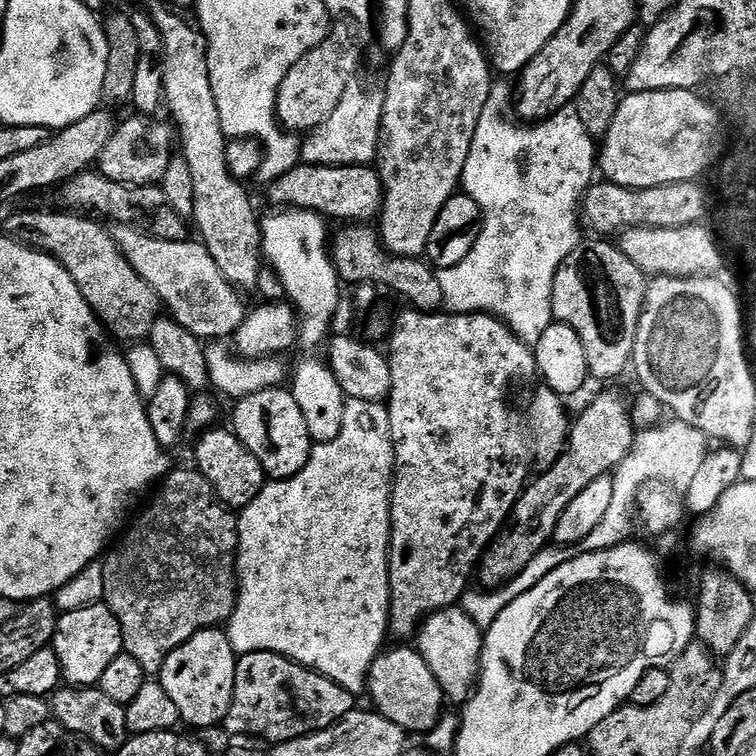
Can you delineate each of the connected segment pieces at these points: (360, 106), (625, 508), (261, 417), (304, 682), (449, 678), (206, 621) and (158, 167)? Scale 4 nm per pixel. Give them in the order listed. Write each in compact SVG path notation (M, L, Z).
M349 85L342 101L326 122L305 135L301 148L301 161L310 165L361 166L369 165L378 154L379 125L384 108L383 93L372 88Z
M677 420L670 422L637 433L630 454L613 473L614 491L610 507L606 510L602 522L583 540L583 551L597 552L610 549L629 539L632 524L635 525L636 522L640 491L644 487L653 483L663 483L676 488L686 488L692 482L710 451L709 437L704 432L689 427L688 424Z
M280 386L264 389L244 399L237 399L234 406L236 409L232 412L231 431L250 449L254 458L258 458L264 468L265 477L287 478L304 469L314 441L306 418L291 391Z
M246 652L237 659L232 704L222 724L230 732L258 736L265 742L293 740L337 724L345 714L353 711L352 700L353 693L346 691L341 684L334 683L320 672L305 668L303 664L297 664L295 660L287 660L273 652Z
M460 606L442 608L423 621L418 632L418 651L420 657L430 666L431 672L438 678L445 699L457 706L467 703L478 678L483 631L464 613Z
M199 470L191 471L169 471L159 485L160 493L136 521L131 521L132 529L130 524L123 533L124 541L102 560L104 600L118 618L127 655L134 656L148 674L159 673L161 664L174 649L198 631L223 625L236 609L238 520L216 499L208 479Z
M132 114L128 121L121 123L106 142L98 161L98 170L106 178L119 184L137 186L160 182L174 155L174 128L167 119L149 118L147 115Z

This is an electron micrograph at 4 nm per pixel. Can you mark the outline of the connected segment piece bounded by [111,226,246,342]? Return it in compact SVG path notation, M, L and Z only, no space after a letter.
M116 226L111 229L111 234L132 268L156 291L163 307L167 311L169 308L171 318L185 327L190 334L204 342L223 341L240 329L246 315L246 307L244 308L243 302L240 301L241 293L225 278L222 270L218 270L214 258L203 243L191 244L188 240L159 240L161 238L159 235L149 234L136 226Z

